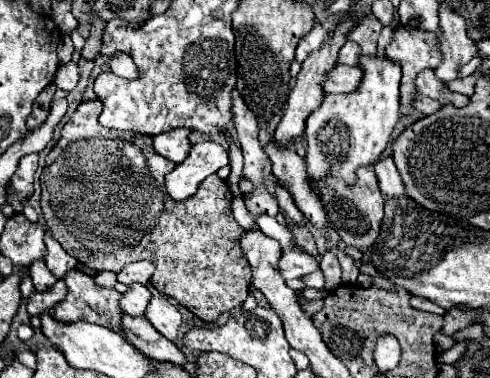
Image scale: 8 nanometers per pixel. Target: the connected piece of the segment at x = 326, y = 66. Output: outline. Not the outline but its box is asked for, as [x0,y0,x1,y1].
[276,21,354,147]

